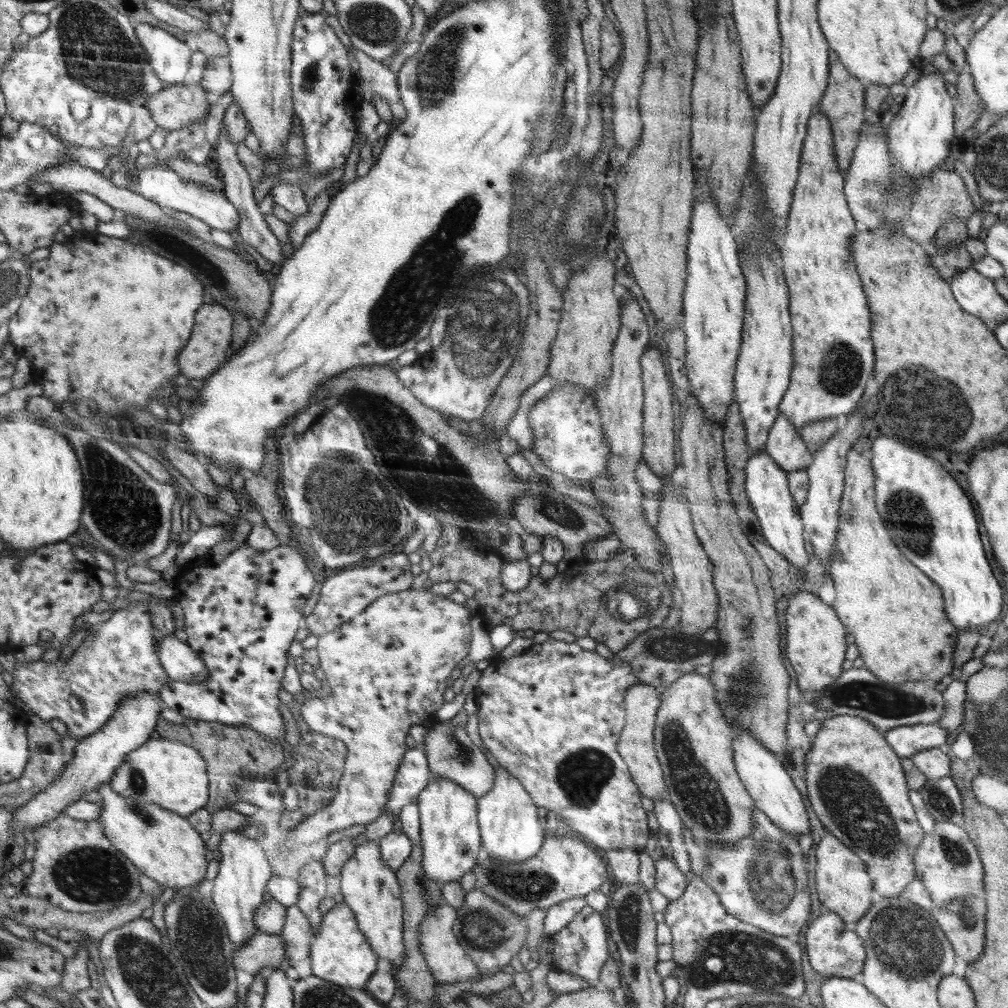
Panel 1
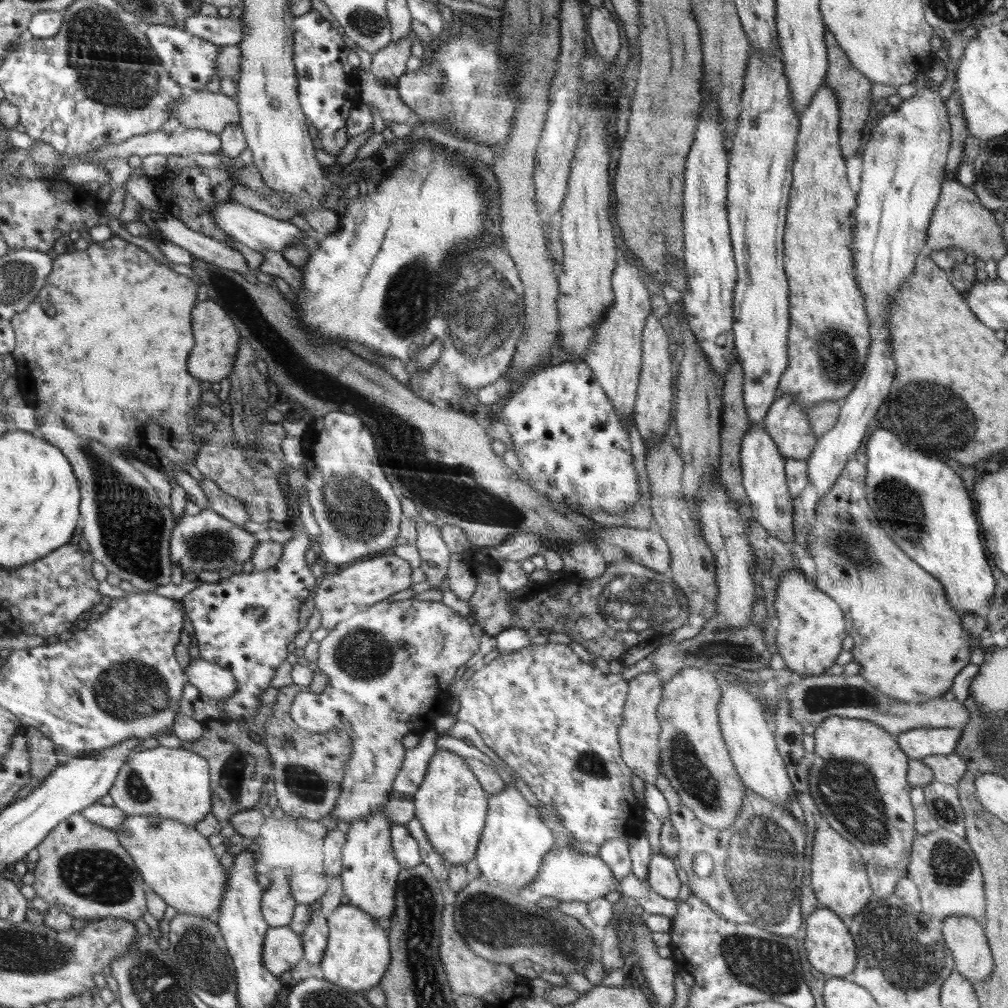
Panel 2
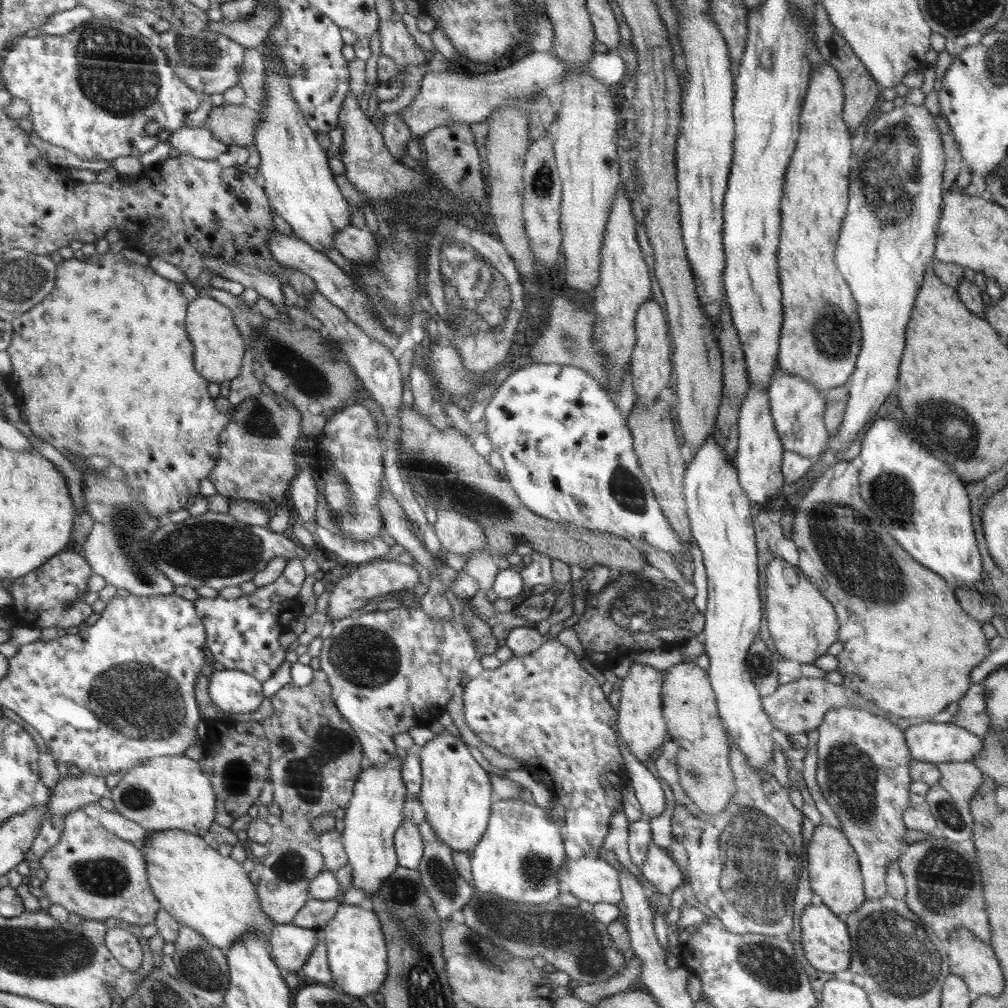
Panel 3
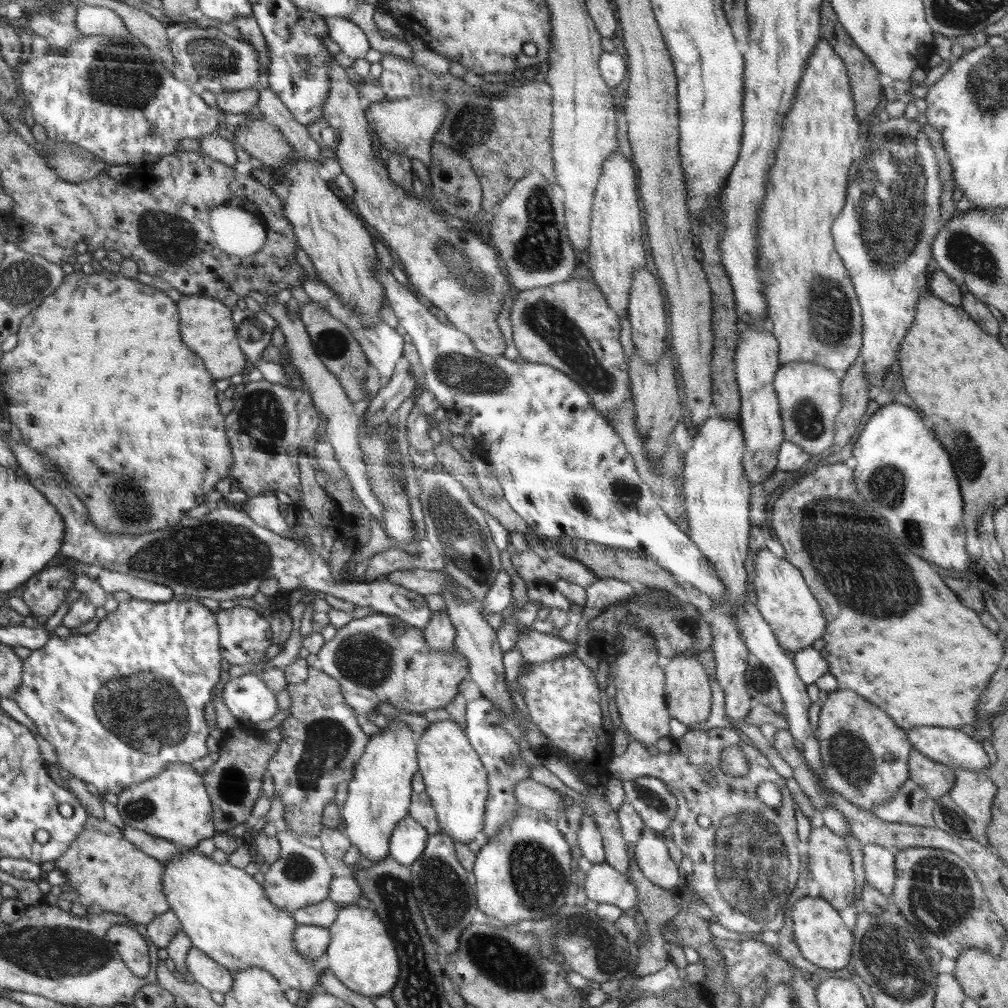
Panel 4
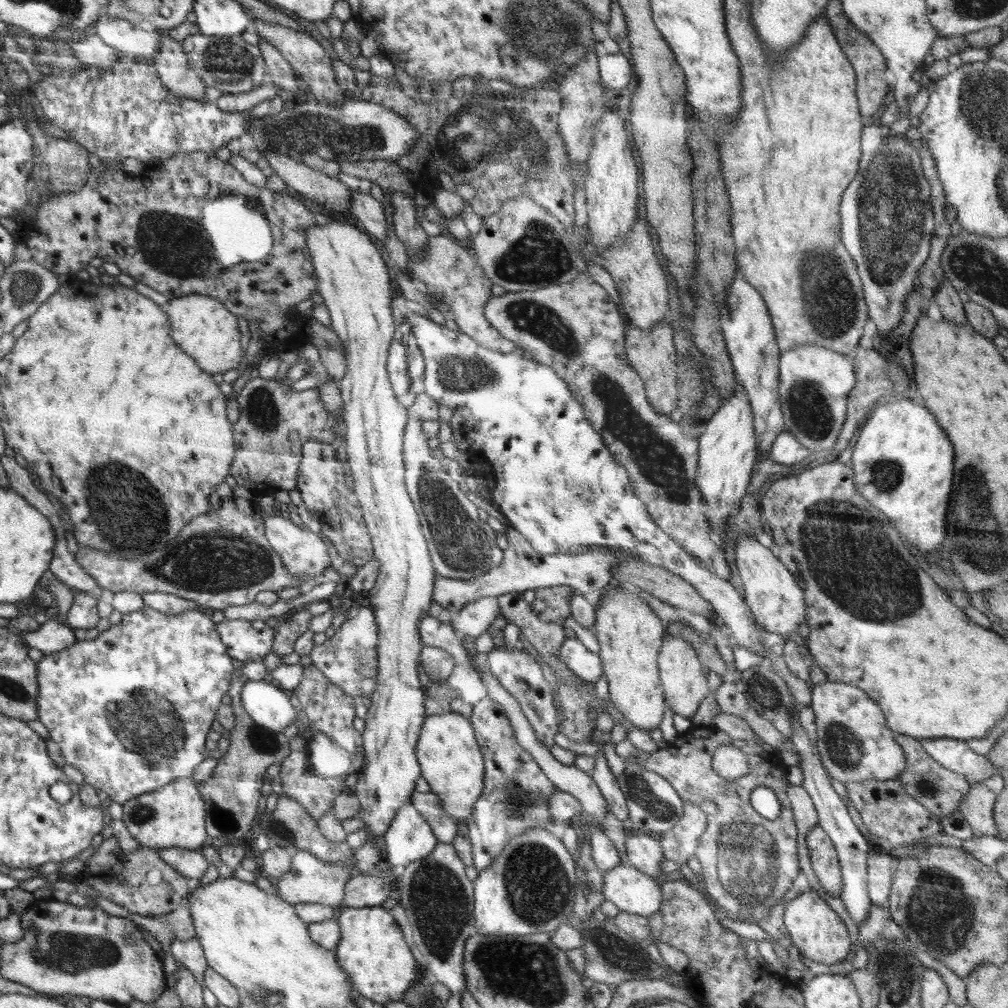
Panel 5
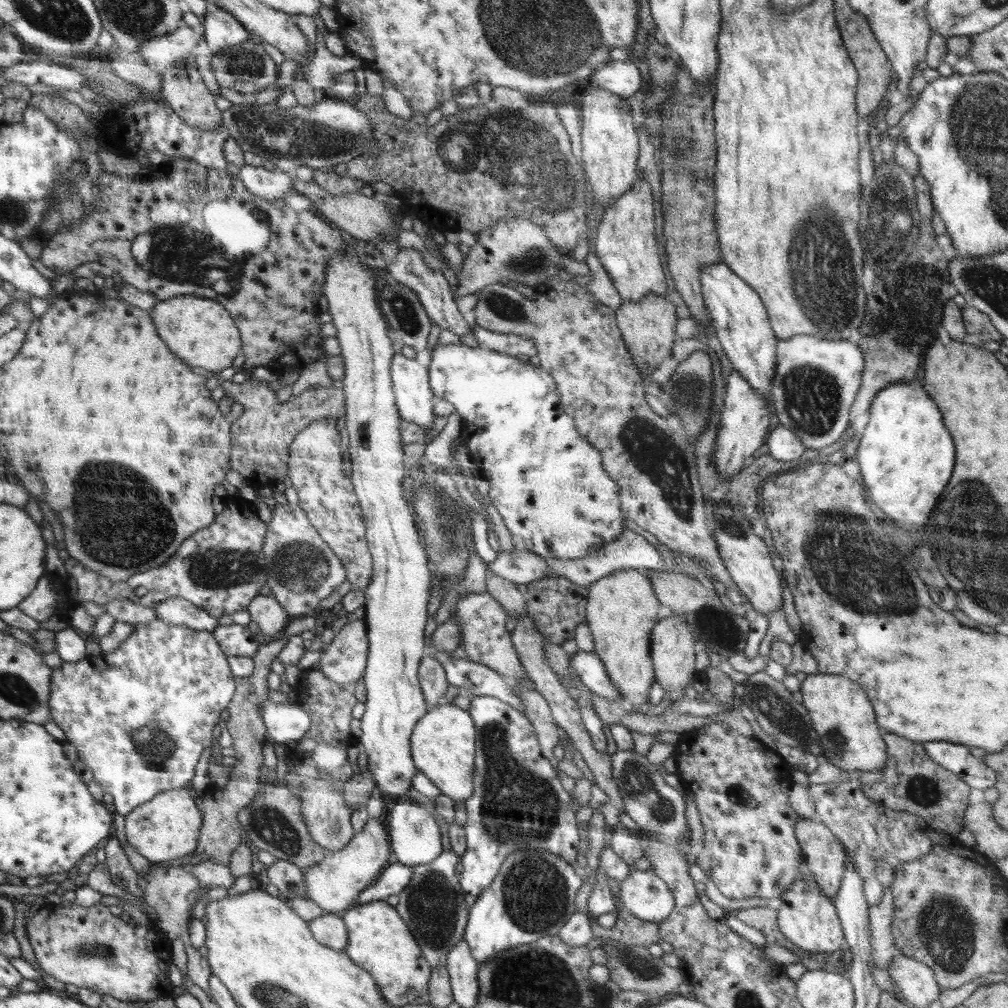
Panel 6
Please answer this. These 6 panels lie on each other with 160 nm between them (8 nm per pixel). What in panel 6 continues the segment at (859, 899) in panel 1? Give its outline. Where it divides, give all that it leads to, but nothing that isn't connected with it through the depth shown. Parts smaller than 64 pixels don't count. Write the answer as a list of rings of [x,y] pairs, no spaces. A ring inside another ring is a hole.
[[[799,818],[795,835],[805,858],[804,866],[818,883],[821,892],[834,898],[846,872],[844,846],[832,831],[813,818]]]

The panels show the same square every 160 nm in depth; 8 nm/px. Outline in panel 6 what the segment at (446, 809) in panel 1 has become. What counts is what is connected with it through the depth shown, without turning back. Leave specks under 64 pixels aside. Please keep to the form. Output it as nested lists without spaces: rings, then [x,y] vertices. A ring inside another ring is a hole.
[[[436,705],[429,707],[426,715],[419,719],[411,737],[411,756],[418,772],[424,774],[442,795],[452,801],[468,801],[472,797],[472,782],[475,762],[475,725],[467,710],[459,706]]]

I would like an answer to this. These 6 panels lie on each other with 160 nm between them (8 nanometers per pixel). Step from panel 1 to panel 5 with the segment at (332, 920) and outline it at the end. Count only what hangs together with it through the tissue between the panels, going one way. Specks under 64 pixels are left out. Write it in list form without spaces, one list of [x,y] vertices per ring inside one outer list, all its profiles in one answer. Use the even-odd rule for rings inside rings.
[[[378,906],[350,908],[344,907],[337,911],[336,919],[340,929],[340,940],[335,946],[334,951],[338,957],[343,970],[350,975],[350,981],[354,985],[354,989],[359,995],[368,998],[380,1006],[384,1006],[386,1002],[400,1002],[403,1000],[409,986],[419,979],[422,974],[414,947],[408,945],[397,924],[396,919],[386,909]]]

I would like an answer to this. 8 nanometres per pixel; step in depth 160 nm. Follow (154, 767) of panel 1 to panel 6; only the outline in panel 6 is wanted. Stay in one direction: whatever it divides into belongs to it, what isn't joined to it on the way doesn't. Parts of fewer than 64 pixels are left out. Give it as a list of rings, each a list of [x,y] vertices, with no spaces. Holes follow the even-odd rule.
[[[188,788],[170,790],[125,816],[126,840],[148,862],[160,864],[194,852],[196,844],[199,844],[198,836],[202,836],[200,824],[202,816],[194,804],[194,798],[188,794]]]

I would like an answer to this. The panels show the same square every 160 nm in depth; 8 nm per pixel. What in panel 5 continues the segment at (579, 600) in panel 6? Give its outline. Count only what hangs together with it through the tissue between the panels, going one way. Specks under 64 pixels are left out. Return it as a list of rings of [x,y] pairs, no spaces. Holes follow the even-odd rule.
[[[566,584],[536,589],[531,609],[544,622],[563,624],[571,616],[570,601],[575,589]]]

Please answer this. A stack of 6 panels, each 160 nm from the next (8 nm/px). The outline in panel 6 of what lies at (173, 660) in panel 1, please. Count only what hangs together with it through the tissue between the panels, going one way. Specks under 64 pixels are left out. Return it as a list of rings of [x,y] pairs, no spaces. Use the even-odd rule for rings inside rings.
[[[268,699],[262,712],[268,735],[275,743],[302,742],[306,732],[310,730],[309,715],[298,703],[274,703],[272,699]]]

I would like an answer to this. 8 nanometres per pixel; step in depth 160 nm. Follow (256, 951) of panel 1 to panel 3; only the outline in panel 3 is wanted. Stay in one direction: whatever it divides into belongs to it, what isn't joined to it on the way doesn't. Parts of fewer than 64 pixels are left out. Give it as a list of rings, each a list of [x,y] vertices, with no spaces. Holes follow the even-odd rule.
[[[293,922],[278,924],[270,933],[272,958],[287,973],[298,971],[322,936],[322,930],[301,927]]]

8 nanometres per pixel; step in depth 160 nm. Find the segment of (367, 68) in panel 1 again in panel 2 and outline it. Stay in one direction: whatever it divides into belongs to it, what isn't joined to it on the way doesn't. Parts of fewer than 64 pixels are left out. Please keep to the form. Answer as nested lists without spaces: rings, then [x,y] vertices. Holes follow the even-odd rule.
[[[360,69],[359,71],[362,103],[376,106],[385,124],[386,122],[405,123],[412,110],[400,100],[397,88],[381,85],[371,70]]]

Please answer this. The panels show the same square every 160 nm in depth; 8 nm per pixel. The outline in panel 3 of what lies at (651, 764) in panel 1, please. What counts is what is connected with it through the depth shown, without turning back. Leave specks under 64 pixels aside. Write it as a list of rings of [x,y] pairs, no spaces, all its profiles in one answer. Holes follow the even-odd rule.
[[[626,662],[628,675],[620,686],[620,702],[616,717],[618,731],[626,741],[630,753],[642,765],[650,763],[650,757],[664,744],[667,734],[666,719],[662,713],[662,683],[665,672],[643,663]]]

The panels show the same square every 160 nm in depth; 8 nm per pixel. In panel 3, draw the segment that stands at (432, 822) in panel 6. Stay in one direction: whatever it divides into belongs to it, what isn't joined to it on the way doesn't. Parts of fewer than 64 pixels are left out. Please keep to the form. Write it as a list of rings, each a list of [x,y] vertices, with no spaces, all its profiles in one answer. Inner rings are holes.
[[[405,820],[396,829],[395,852],[399,866],[417,869],[423,856],[423,840],[417,824]]]

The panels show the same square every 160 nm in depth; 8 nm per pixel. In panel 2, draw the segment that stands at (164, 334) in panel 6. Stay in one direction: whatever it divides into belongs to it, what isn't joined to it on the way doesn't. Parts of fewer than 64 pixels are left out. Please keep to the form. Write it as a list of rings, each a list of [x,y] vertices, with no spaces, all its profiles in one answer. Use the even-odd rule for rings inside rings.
[[[209,299],[196,306],[196,314],[191,316],[192,330],[196,330],[196,350],[192,350],[192,362],[188,362],[188,366],[192,366],[192,375],[211,384],[221,382],[235,370],[234,362],[239,350],[238,338],[241,334],[236,332],[230,314]]]

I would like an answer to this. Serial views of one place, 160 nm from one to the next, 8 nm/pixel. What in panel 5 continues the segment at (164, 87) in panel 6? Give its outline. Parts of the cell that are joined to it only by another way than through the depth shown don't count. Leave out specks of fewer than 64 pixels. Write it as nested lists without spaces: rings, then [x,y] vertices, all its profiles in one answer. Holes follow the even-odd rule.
[[[160,34],[157,53],[153,56],[153,65],[158,68],[163,85],[180,98],[205,99],[203,82],[197,71],[190,65],[182,43]]]

